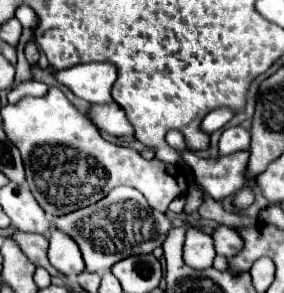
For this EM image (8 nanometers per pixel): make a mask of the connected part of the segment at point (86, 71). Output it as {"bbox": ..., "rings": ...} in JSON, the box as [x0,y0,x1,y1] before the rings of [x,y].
{"bbox":[54,62,117,104],"rings":[[[89,62],[56,71],[54,76],[75,96],[89,104],[107,104],[111,102],[111,86],[117,78],[117,68],[109,62]]]}

